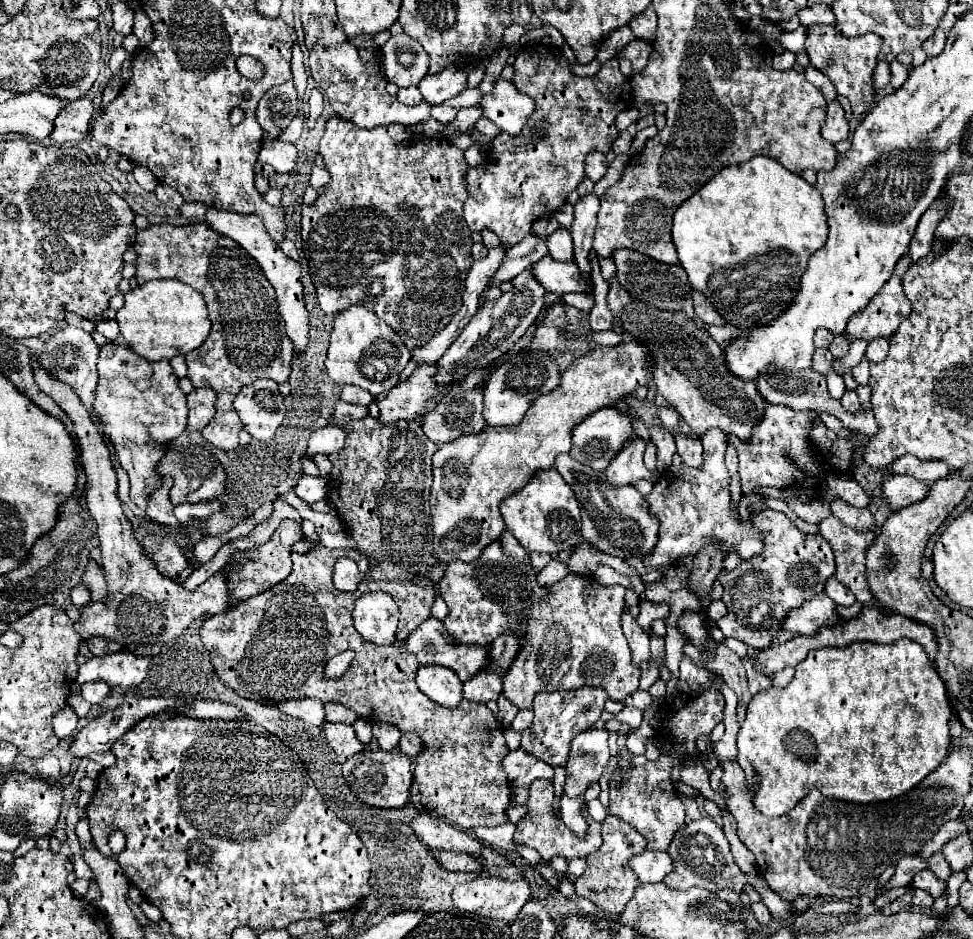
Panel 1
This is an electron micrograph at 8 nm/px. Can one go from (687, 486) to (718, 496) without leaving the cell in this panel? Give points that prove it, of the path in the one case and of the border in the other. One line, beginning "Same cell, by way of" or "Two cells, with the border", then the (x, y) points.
Same cell, by way of (687, 490), (694, 503)

